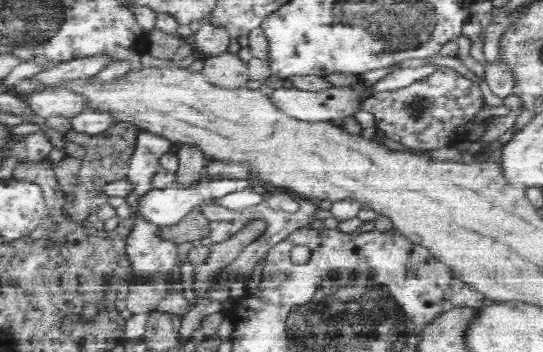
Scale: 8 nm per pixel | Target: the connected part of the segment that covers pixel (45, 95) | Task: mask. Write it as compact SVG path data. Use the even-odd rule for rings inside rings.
M59 89L56 91L39 91L31 96L23 96L22 99L39 116L47 119L48 117L65 117L71 119L79 111L85 109L83 97Z

